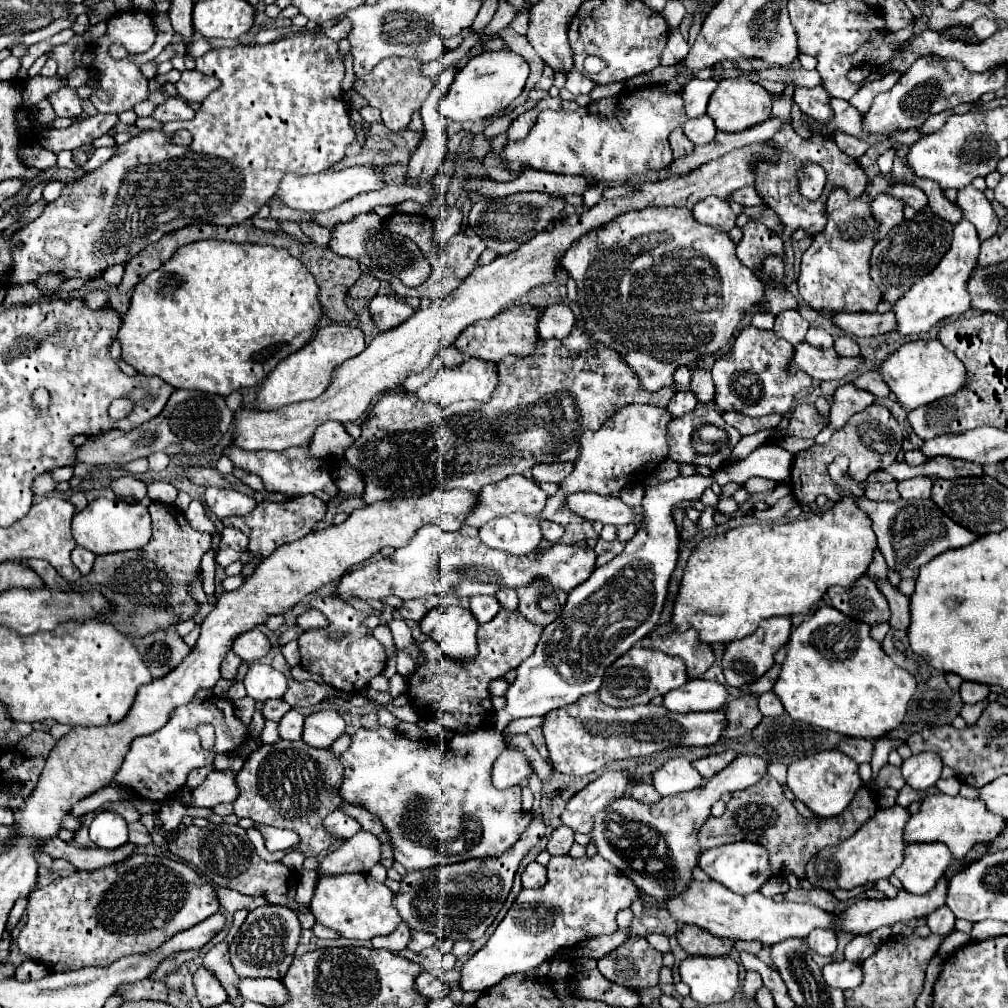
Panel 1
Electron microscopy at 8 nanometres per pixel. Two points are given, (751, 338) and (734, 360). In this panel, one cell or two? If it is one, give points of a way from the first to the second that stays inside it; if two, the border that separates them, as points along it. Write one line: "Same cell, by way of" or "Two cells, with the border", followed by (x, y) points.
Same cell, by way of (743, 348)

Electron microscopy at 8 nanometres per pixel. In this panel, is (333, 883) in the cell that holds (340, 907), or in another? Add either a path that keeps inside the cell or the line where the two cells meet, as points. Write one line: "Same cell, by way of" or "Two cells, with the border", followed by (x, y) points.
Same cell, by way of (335, 895)

